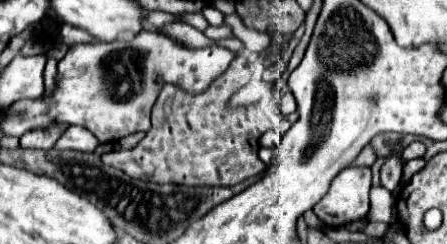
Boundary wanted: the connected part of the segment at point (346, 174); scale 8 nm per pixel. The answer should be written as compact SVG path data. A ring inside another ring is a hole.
M349 166L337 174L329 192L313 206L313 212L327 226L345 226L369 212L371 168Z

